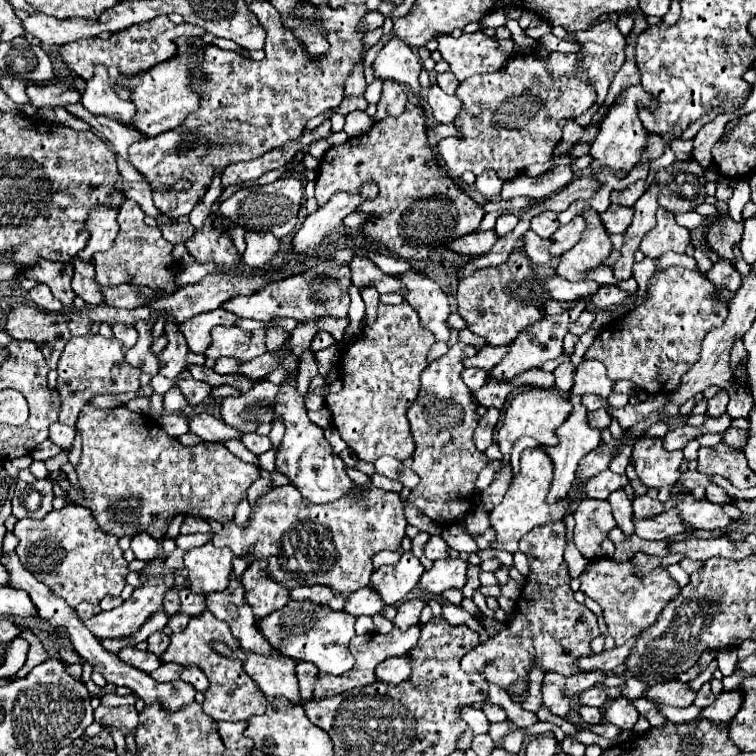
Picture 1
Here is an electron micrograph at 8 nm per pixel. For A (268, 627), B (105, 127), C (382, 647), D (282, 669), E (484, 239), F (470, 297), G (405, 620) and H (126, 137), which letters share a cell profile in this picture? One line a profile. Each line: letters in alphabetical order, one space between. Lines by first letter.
A
B H
C
D
E
F
G

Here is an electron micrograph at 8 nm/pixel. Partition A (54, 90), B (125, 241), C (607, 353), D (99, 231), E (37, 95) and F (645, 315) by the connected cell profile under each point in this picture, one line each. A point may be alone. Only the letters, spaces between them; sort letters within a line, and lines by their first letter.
A E
B
C F
D

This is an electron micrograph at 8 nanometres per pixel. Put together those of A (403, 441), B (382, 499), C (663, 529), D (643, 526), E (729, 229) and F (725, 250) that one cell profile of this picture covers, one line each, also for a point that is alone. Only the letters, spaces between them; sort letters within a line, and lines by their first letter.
A
B
C D
E F

